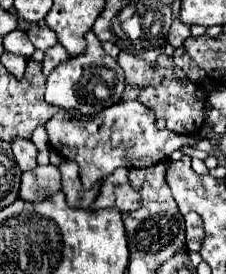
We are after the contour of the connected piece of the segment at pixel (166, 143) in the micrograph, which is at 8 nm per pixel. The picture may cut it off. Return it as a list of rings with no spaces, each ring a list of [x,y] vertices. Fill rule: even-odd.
[[[121,101],[115,106],[101,110],[99,114],[85,118],[79,112],[57,112],[47,122],[47,134],[51,148],[65,160],[79,164],[79,176],[83,188],[89,190],[117,168],[143,168],[155,162],[167,160],[175,150],[183,146],[195,146],[197,136],[175,134],[173,130],[155,128],[155,116],[147,106],[137,101]]]

